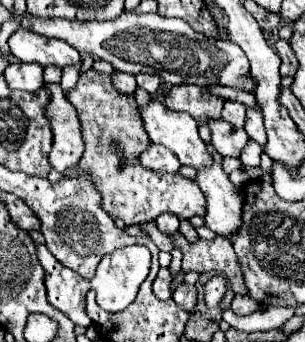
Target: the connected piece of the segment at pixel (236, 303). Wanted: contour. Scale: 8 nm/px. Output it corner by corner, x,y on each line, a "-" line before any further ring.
237,294
231,302
231,308
237,316
247,316
247,314
253,314
259,308
259,302
251,300
251,294
243,294
243,296

